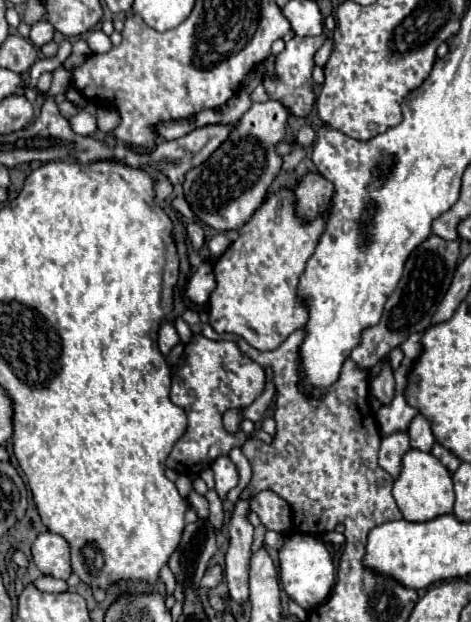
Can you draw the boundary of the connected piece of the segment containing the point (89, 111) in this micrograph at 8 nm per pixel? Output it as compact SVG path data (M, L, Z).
M88 103L78 115L70 117L70 125L78 135L90 135L96 131L96 105Z

